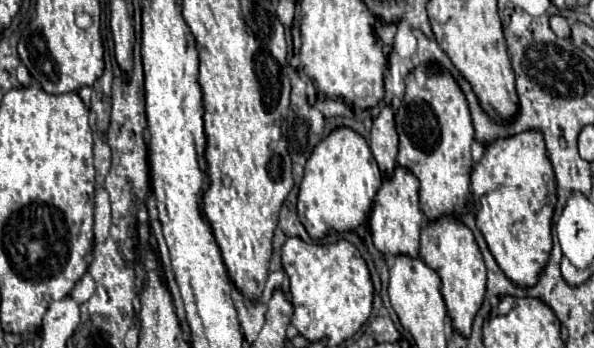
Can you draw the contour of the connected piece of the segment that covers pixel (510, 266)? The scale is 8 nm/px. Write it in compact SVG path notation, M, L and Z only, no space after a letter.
M524 131L488 143L484 157L472 169L472 203L476 213L476 225L482 231L490 253L494 255L506 277L522 287L534 285L552 249L552 213L556 205L556 179L540 131Z

